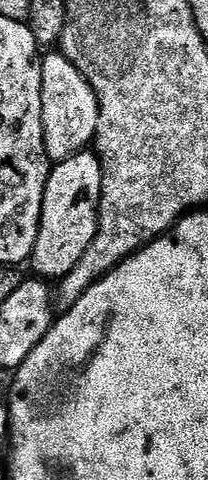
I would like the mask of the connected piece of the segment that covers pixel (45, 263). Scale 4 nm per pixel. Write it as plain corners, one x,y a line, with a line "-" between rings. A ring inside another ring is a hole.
90,149
52,165
41,204
37,244
29,259
29,266
36,270
32,271
40,279
62,280
69,272
73,272
77,260
85,256
85,248
93,244
93,236
97,236
99,223
102,179
99,155

